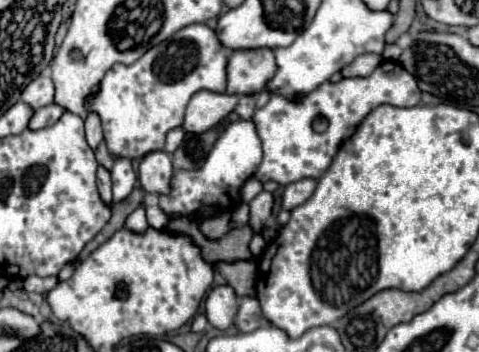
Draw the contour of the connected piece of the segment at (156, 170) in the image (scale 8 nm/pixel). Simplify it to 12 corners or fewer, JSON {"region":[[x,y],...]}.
{"region":[[152,150],[138,164],[148,194],[166,194],[172,160]]}

